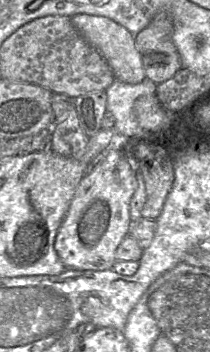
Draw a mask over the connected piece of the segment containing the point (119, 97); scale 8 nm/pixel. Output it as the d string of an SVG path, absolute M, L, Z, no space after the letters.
M147 77L140 83L128 84L115 80L107 89L107 111L115 118L113 128L125 139L146 133L138 124L133 111L134 101L141 96L156 94L157 84Z

